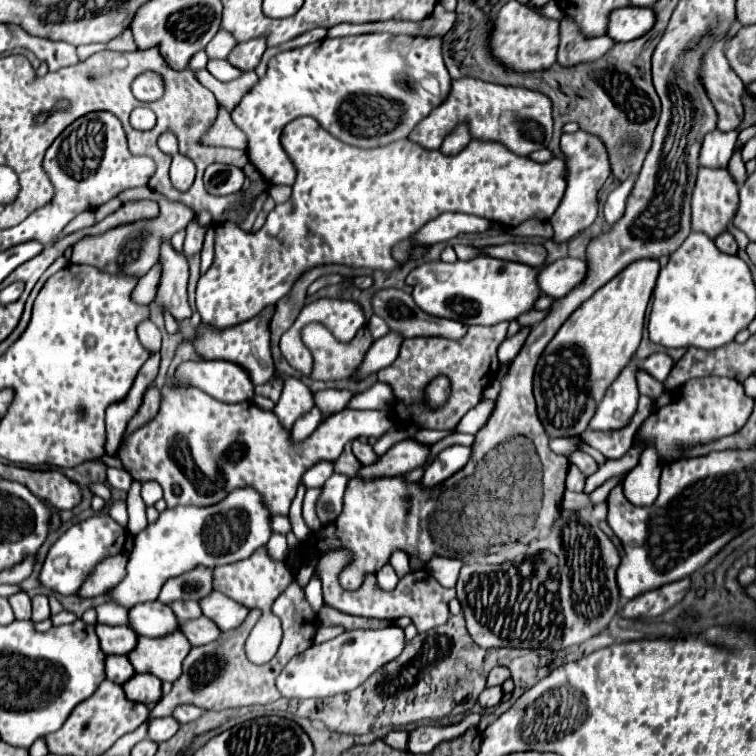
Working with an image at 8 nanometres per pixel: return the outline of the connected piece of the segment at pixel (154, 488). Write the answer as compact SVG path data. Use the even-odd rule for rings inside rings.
M144 482L142 484L142 500L146 506L154 506L162 498L162 488L158 482Z

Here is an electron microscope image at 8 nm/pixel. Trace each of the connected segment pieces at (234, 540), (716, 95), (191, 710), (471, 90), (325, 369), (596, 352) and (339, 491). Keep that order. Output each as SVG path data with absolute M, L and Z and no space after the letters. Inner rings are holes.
M250 486L232 490L224 500L212 506L168 508L154 524L148 524L134 538L128 574L108 596L124 608L132 608L134 604L156 600L162 584L172 576L186 574L198 566L214 568L250 558L272 536L270 518L272 512L264 504L260 492Z
M728 38L718 40L702 56L702 68L698 72L700 84L704 86L706 96L710 98L710 102L718 114L716 126L722 132L738 130L738 124L742 122L740 98L744 96L744 84L724 56L726 42L728 42Z
M182 704L182 706L178 706L178 708L172 712L172 716L174 716L180 724L186 724L186 722L196 720L202 712L204 712L204 710L196 708L196 706L192 706L192 704Z
M474 78L454 80L448 98L434 108L416 128L410 132L408 140L420 144L426 150L438 150L442 138L460 122L470 126L470 132L476 140L482 142L500 142L510 152L518 156L526 156L534 150L546 148L552 134L550 124L550 102L538 102L538 92L524 90L524 88L508 88L492 82L482 82Z
M320 324L304 326L304 344L314 356L314 380L342 380L356 372L374 341L367 326L357 333L368 335L356 335L352 342L342 344Z
M634 260L628 264L618 276L614 276L610 282L606 282L602 288L598 288L560 328L560 332L550 340L546 350L542 352L536 372L534 372L534 396L538 404L538 416L540 422L546 428L546 434L550 438L556 436L580 436L588 422L592 420L596 406L600 404L606 388L616 380L618 372L632 360L636 354L636 348L642 340L644 330L644 316L646 306L650 302L650 296L656 286L656 278L660 272L658 260Z
M334 474L330 476L324 486L322 486L322 494L316 500L316 514L323 525L334 521L340 512L342 512L342 496L346 490L348 478L342 474Z

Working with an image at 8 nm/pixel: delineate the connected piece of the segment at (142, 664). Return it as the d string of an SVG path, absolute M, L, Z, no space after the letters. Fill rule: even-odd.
M176 630L160 638L138 636L138 644L128 652L128 660L136 672L150 672L164 682L172 682L182 674L182 660L188 652L188 640Z

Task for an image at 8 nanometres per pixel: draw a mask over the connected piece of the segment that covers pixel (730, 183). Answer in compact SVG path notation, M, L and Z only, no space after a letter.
M700 166L696 186L692 192L692 230L708 234L712 240L726 232L726 224L732 222L738 210L738 184L728 168L704 168Z

